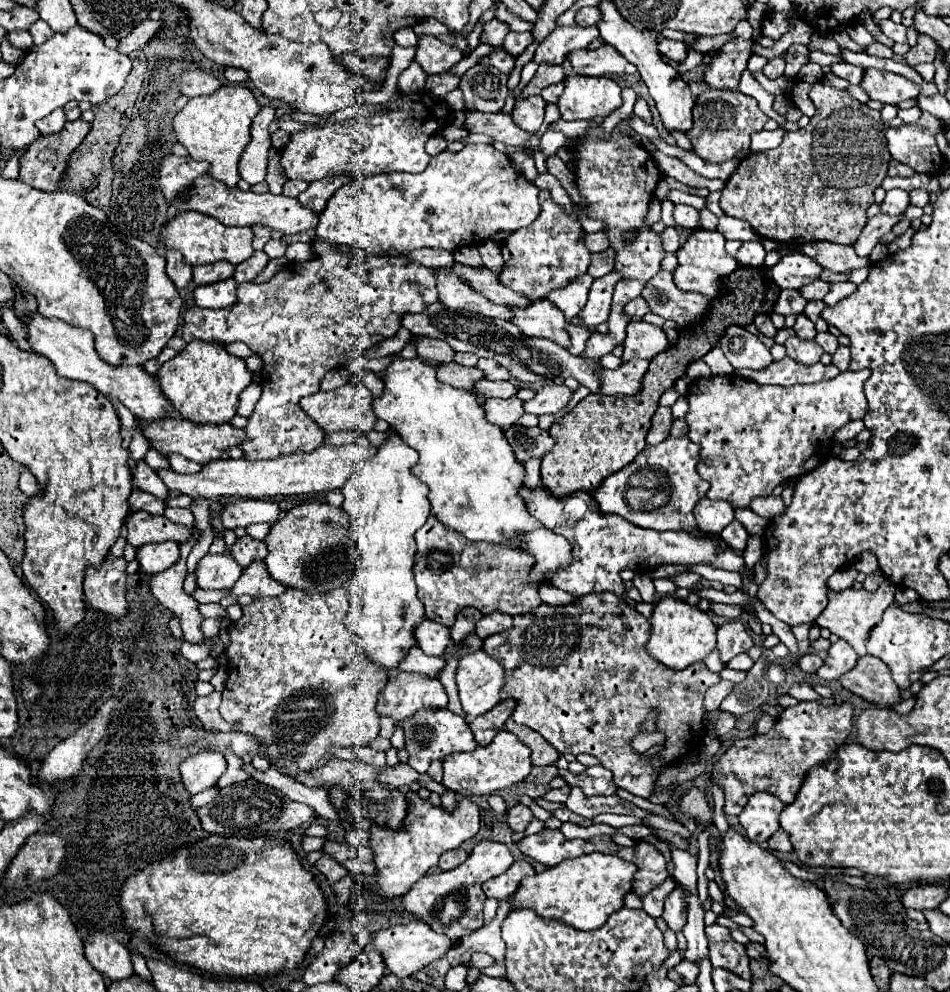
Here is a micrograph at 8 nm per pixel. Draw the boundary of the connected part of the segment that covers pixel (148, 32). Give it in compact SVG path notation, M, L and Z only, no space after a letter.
M143 21L141 25L137 25L125 39L119 41L117 51L129 55L131 51L139 51L143 49L159 31L163 29L163 21Z

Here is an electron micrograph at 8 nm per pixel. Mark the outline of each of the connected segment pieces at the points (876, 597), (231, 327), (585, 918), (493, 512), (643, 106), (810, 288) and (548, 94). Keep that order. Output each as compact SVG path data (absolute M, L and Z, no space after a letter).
M887 579L879 585L879 589L875 593L869 593L865 589L859 589L859 591L845 589L841 593L829 593L829 605L827 605L825 613L821 613L821 627L825 627L831 633L839 635L841 639L849 641L859 655L865 655L867 637L869 637L871 629L881 621L883 611L893 603L893 595L895 595L895 585L891 585L891 581L887 581Z
M327 241L327 247L325 245L319 247L315 243L315 249L313 251L315 251L315 257L313 259L309 259L305 263L289 263L285 269L281 269L267 283L261 283L261 285L257 285L257 283L241 283L237 287L237 301L231 307L223 307L223 309L191 307L183 315L183 329L181 331L183 331L183 339L187 343L191 343L195 339L207 341L207 343L233 343L233 341L243 341L263 361L263 369L261 369L261 375L263 375L263 393L261 393L261 399L257 401L257 405L253 409L253 415L249 417L247 427L245 427L247 441L243 441L243 445L239 445L239 449L243 451L243 457L245 459L271 459L271 457L277 457L281 453L299 453L299 451L309 453L309 451L315 451L323 443L325 435L321 433L321 429L317 427L317 423L307 413L303 413L303 409L299 407L299 399L303 395L317 393L319 391L319 383L321 383L321 379L325 377L327 371L331 371L331 369L335 369L335 367L339 367L339 365L343 365L343 363L347 363L347 361L351 361L355 357L359 357L359 353L363 353L363 351L371 349L373 345L377 345L377 343L393 337L399 331L399 327L401 327L401 315L405 311L409 311L409 313L421 313L427 305L431 305L431 303L437 301L435 271L423 267L417 261L411 261L411 259L405 259L405 257L399 257L399 255L377 255L377 253L373 253L371 257L367 257L365 253L341 253L341 251L337 251L333 247L331 241Z
M591 853L561 861L543 873L525 877L513 895L515 909L533 909L547 919L561 919L575 929L599 929L607 917L623 907L625 895L631 891L635 865L615 855Z
M395 357L381 379L385 389L381 397L371 401L373 413L377 419L387 421L389 427L419 453L413 475L429 487L431 513L445 527L459 531L469 541L509 543L509 537L523 531L523 551L537 559L529 581L537 587L547 585L545 575L565 567L573 559L571 545L527 513L519 497L525 469L513 457L513 449L501 427L485 419L477 395L441 383L435 377L435 367L419 357Z
M638 96L635 103L635 115L647 121L648 124L652 124L652 114L649 110L648 104L645 103L645 99Z
M813 281L811 285L803 285L803 289L799 289L799 293L803 293L803 297L807 301L823 299L827 291L829 291L829 283L825 283L825 281Z
M557 83L557 85L545 87L541 95L543 95L543 99L545 99L547 103L557 103L559 97L561 97L561 93L563 93L563 89L565 89L565 85L563 85L563 83Z

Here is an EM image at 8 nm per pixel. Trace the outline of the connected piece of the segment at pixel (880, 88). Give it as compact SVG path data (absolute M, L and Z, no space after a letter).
M867 69L861 87L869 93L871 99L889 105L897 105L905 99L915 99L921 93L921 87L907 77L879 69Z

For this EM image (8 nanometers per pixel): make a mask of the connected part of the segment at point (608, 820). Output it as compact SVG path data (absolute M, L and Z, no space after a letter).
M600 814L592 819L593 823L596 824L608 824L614 828L622 828L629 825L647 825L643 823L639 817L632 815L616 815L616 814Z

